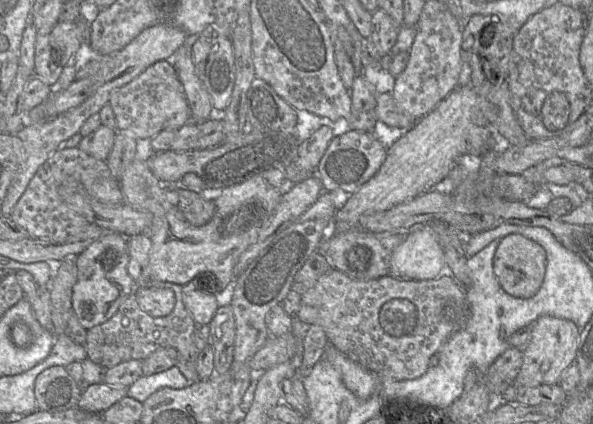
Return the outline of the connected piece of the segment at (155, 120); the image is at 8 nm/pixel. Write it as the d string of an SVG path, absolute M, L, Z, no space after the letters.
M170 60L155 62L129 83L113 90L108 104L115 114L117 130L128 132L137 140L150 140L162 130L179 129L191 120L183 85Z

